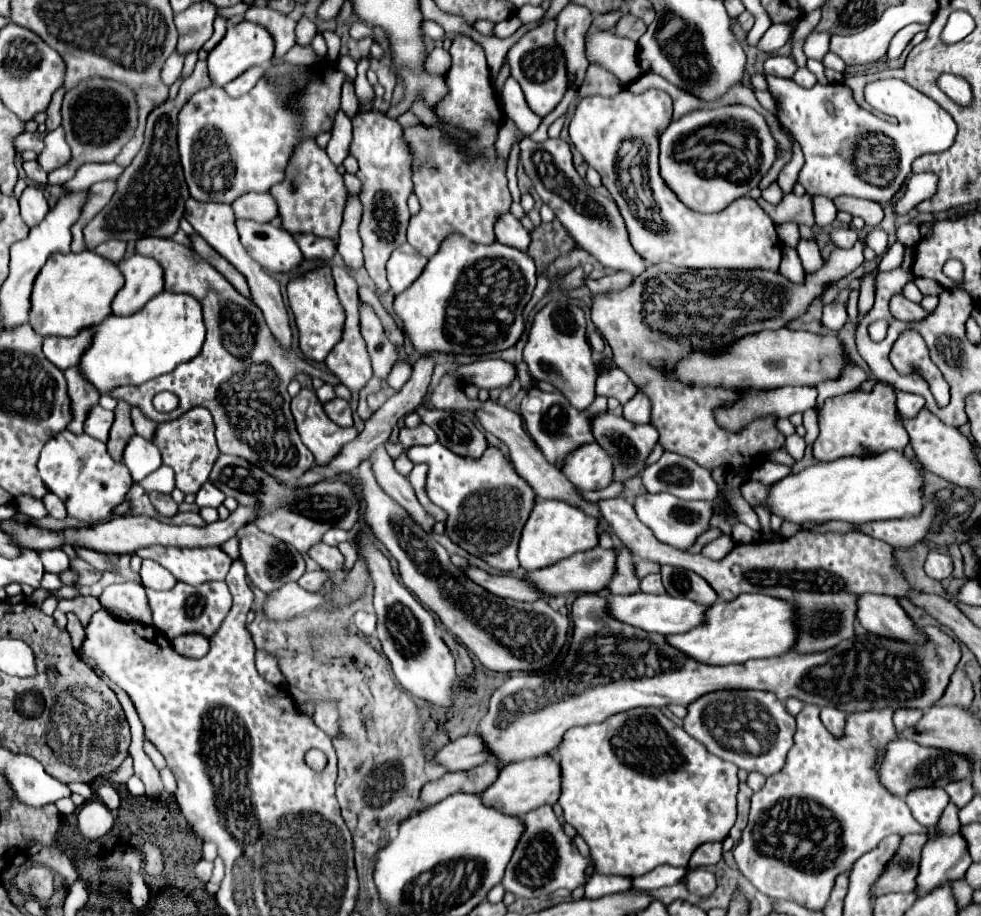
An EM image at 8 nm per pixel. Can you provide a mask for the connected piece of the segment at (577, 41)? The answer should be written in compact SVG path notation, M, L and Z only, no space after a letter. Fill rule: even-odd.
M571 2L557 16L555 40L565 54L569 88L579 88L589 66L585 58L585 34L591 28L591 18L593 16L587 8Z

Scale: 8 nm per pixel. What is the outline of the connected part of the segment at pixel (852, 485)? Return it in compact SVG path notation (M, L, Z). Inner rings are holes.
M891 450L871 458L851 456L833 462L819 462L797 474L789 474L769 486L763 506L781 520L799 526L805 522L821 524L829 520L865 524L873 520L917 516L923 508L921 486L923 476L919 472L919 464L901 452Z

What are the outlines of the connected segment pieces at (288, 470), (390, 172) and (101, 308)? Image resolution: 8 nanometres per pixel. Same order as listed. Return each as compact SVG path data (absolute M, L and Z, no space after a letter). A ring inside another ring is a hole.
M145 238L135 242L135 252L149 256L163 266L167 292L189 294L201 302L207 338L199 356L193 360L183 362L173 372L157 376L145 384L115 388L111 396L123 398L131 406L139 406L145 416L155 422L171 418L175 420L189 408L203 406L213 414L215 436L221 454L253 460L281 482L301 478L309 468L313 468L315 458L297 434L295 420L289 410L291 396L287 394L287 384L295 378L295 374L305 370L307 362L301 360L295 352L285 356L277 340L273 340L261 310L243 298L195 250L169 238ZM161 390L169 390L179 398L179 406L173 412L155 410L153 396Z
M375 110L359 112L353 118L353 140L351 140L349 152L359 162L357 178L361 180L359 198L363 204L359 236L363 240L365 268L379 290L389 290L389 284L385 278L385 264L391 252L407 242L405 232L411 216L407 208L407 198L413 190L411 154L401 138L401 132L403 128L395 120Z
M91 250L79 254L51 254L35 278L31 292L29 326L39 336L77 336L111 314L111 300L121 288L123 278L117 264L97 256Z

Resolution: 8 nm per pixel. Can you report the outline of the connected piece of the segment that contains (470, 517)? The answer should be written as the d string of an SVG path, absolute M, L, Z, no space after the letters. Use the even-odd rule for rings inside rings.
M439 442L409 448L407 456L413 464L429 464L425 490L429 500L445 510L445 532L451 542L481 558L495 570L517 570L517 544L521 530L535 506L535 492L515 472L511 460L497 446L487 446L481 458L469 458L457 456Z

